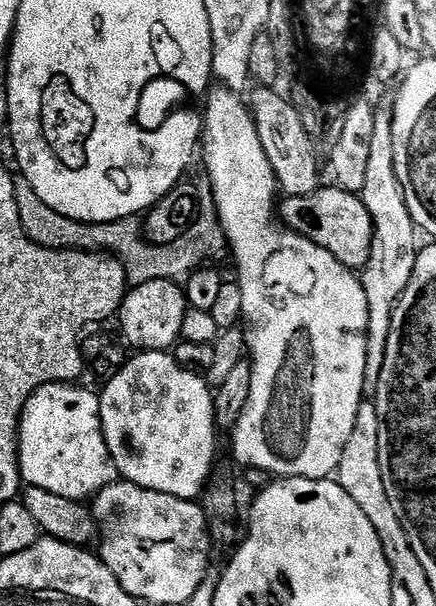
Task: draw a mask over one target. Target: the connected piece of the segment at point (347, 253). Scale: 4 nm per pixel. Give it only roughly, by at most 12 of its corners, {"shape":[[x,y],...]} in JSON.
{"shape":[[357,193],[283,196],[280,220],[361,271],[373,223]]}

